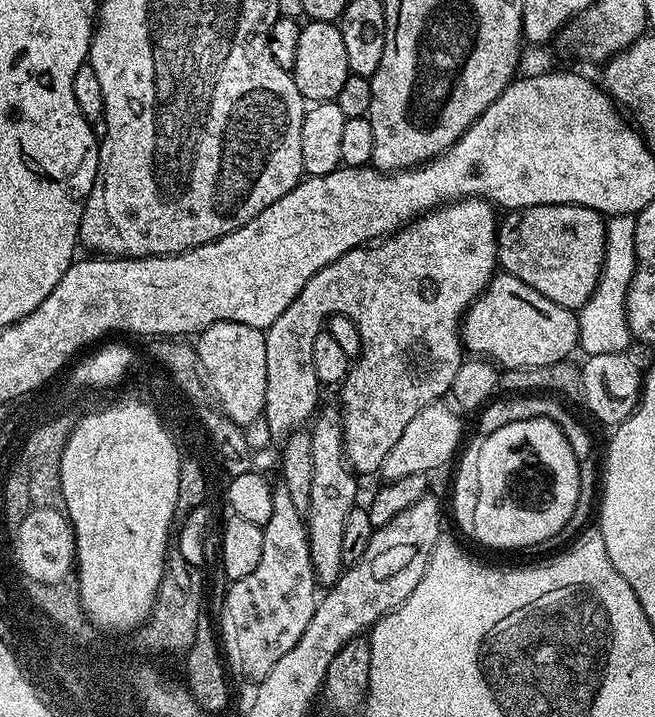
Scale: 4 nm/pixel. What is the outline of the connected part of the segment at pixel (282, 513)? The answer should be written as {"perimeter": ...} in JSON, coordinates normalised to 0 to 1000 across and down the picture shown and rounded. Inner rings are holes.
{"perimeter":[[[432,678],[415,682],[418,711],[412,717],[412,728],[400,732],[400,778],[394,778],[394,789],[376,801],[376,806],[363,806],[347,816],[340,827],[342,844],[336,848],[336,876],[333,870],[333,893],[339,900],[339,915],[347,930],[356,937],[368,937],[380,943],[385,951],[402,948],[412,934],[418,934],[424,918],[432,918],[461,890],[461,879],[473,873],[473,862],[482,849],[485,816],[476,794],[473,762],[470,760],[470,734],[466,715],[456,714],[443,695],[443,688]]]}

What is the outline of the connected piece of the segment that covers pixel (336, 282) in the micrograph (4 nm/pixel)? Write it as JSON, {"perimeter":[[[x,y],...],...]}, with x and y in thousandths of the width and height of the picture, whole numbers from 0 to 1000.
{"perimeter":[[[704,276],[663,290],[658,296],[647,297],[646,301],[635,303],[627,312],[617,314],[611,322],[585,331],[585,333],[569,339],[566,343],[542,346],[528,354],[522,354],[522,360],[504,365],[504,371],[485,377],[485,382],[479,382],[479,388],[473,388],[473,393],[467,393],[467,399],[455,410],[455,416],[449,416],[443,431],[446,446],[440,446],[441,444],[420,446],[403,463],[403,476],[406,477],[406,561],[403,562],[402,580],[406,589],[411,590],[415,614],[421,616],[432,615],[463,593],[458,591],[463,586],[470,589],[478,584],[479,576],[485,569],[482,551],[492,545],[490,537],[479,522],[479,471],[492,467],[492,459],[496,456],[502,441],[527,441],[547,455],[547,466],[553,471],[553,483],[550,484],[548,497],[542,498],[539,506],[544,509],[539,513],[536,509],[527,517],[525,529],[516,541],[516,545],[519,545],[516,563],[522,570],[522,590],[525,594],[525,635],[533,649],[545,660],[579,660],[583,644],[589,644],[589,633],[595,633],[595,628],[606,619],[608,611],[614,611],[614,600],[620,600],[620,593],[626,589],[626,583],[632,583],[632,577],[638,577],[638,572],[664,563],[673,555],[685,551],[693,533],[693,522],[699,522],[699,510],[705,506],[705,495],[702,497],[702,491],[705,492],[702,453],[707,448],[708,437],[721,428],[727,414],[744,402],[753,385],[759,384],[760,379],[760,364],[757,360],[759,322],[760,296],[747,280],[737,276]]]}

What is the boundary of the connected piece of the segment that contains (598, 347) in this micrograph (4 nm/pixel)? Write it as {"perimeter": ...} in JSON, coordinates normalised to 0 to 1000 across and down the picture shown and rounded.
{"perimeter":[[[936,301],[927,308],[922,319],[922,364],[916,372],[916,386],[910,395],[907,410],[882,431],[885,448],[884,490],[893,498],[907,494],[937,494],[950,491],[966,478],[965,462],[956,444],[956,410],[971,375],[968,354],[969,301]]]}

